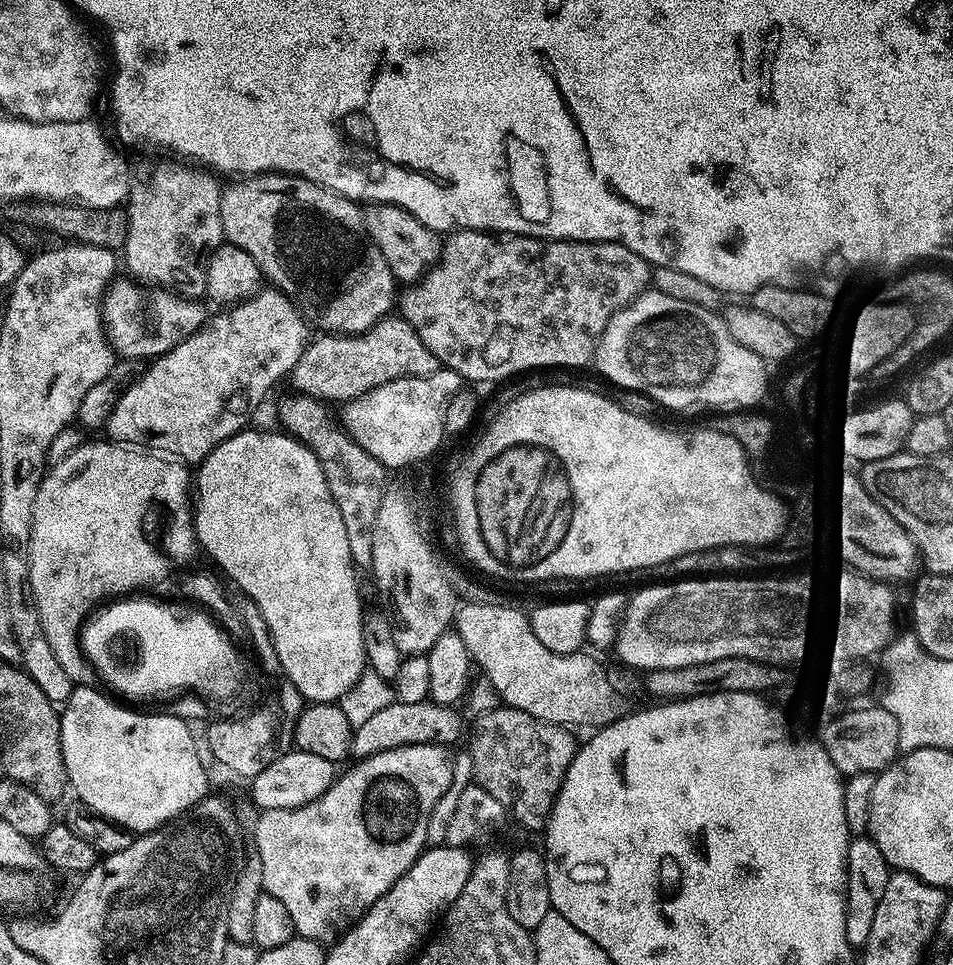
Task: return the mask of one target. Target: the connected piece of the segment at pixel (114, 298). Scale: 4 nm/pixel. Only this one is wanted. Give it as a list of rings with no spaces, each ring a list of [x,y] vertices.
[[[132,278],[120,279],[113,279],[102,297],[104,335],[117,357],[140,362],[163,356],[178,346],[178,342],[193,336],[206,323],[199,299],[181,296],[161,286],[145,286]]]

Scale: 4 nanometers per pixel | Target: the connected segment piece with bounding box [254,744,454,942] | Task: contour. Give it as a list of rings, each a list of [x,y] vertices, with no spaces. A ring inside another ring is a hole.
[[[403,744],[397,748],[375,752],[372,756],[357,759],[356,765],[349,772],[342,773],[341,771],[329,789],[317,800],[302,805],[301,808],[263,809],[259,813],[261,816],[256,820],[254,851],[258,854],[258,858],[262,858],[264,891],[270,893],[274,898],[278,898],[278,902],[282,902],[282,906],[286,906],[290,918],[294,918],[296,936],[304,936],[307,940],[321,942],[335,941],[341,933],[351,928],[367,912],[369,906],[378,902],[378,898],[382,898],[382,894],[386,894],[386,890],[390,890],[390,886],[394,886],[394,882],[398,882],[398,878],[402,878],[402,874],[406,874],[406,870],[410,870],[412,863],[420,857],[420,853],[425,851],[428,844],[426,822],[430,822],[430,810],[434,810],[434,802],[438,802],[438,798],[442,798],[442,794],[446,794],[446,790],[452,784],[454,760],[453,757],[448,757],[448,752],[449,749],[443,744]]]

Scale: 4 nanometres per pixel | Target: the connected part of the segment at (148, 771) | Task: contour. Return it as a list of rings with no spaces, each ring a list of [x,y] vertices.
[[[92,686],[73,687],[60,712],[62,758],[71,791],[80,795],[77,796],[79,803],[133,834],[143,834],[183,816],[209,795],[208,769],[205,762],[200,761],[196,740],[188,729],[191,728],[189,721],[171,714],[159,716],[156,712],[135,712],[107,700],[96,690]]]

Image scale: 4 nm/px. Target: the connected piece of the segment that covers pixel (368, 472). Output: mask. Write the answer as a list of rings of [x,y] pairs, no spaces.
[[[291,395],[280,404],[279,427],[287,435],[301,440],[318,458],[326,474],[326,486],[342,513],[343,524],[346,525],[346,539],[350,541],[352,563],[356,566],[371,565],[372,527],[374,518],[378,518],[378,506],[386,494],[386,469],[348,437],[341,425],[328,414],[329,405],[325,401],[316,400],[313,396]]]

